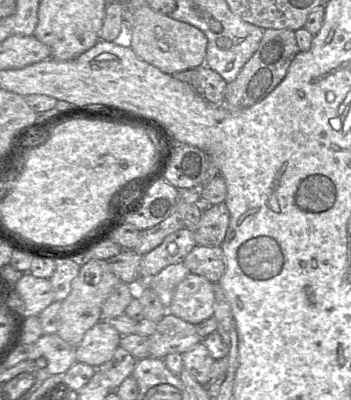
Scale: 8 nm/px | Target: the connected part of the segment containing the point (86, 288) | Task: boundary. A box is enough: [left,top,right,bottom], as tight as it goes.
[57,259,122,347]

